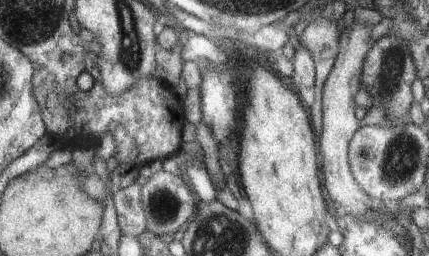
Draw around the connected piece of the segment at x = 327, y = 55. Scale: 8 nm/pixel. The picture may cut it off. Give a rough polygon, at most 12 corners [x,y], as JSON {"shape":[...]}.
{"shape":[[320,16],[298,36],[315,66],[310,114],[339,49],[335,24]]}

